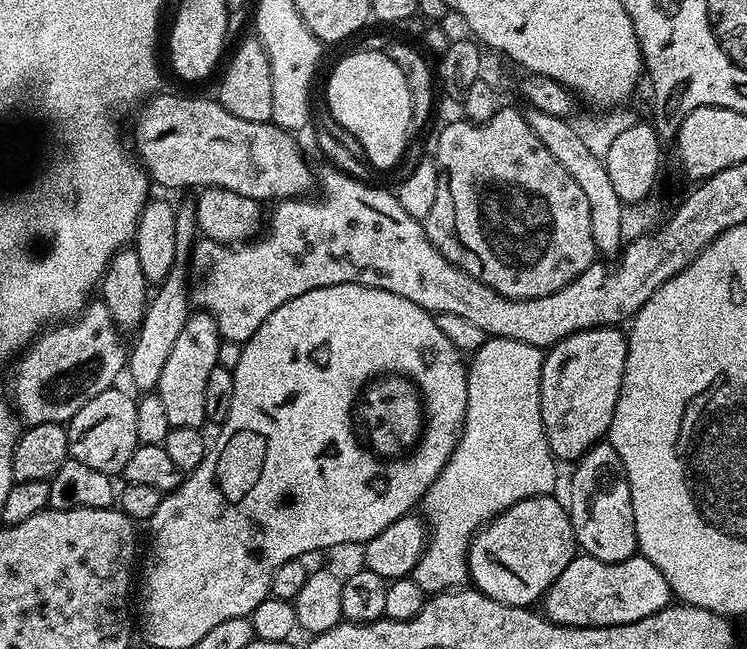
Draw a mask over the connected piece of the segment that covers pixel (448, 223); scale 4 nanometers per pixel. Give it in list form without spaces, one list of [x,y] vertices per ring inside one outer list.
[[[497,107],[494,118],[481,124],[473,124],[467,118],[459,119],[450,121],[436,136],[434,159],[438,172],[438,195],[434,197],[434,206],[430,210],[430,214],[422,221],[430,242],[451,264],[466,270],[466,274],[478,278],[478,282],[490,286],[490,290],[494,290],[506,298],[529,300],[530,298],[542,298],[546,294],[554,294],[554,290],[562,290],[562,286],[574,282],[574,278],[578,278],[578,274],[582,274],[582,270],[586,270],[598,260],[598,253],[594,246],[594,234],[590,234],[590,202],[586,202],[586,194],[582,194],[578,182],[574,182],[574,178],[570,178],[570,174],[566,174],[566,166],[562,166],[562,162],[558,162],[558,158],[554,158],[554,154],[550,154],[550,150],[546,150],[546,146],[542,146],[538,134],[534,134],[534,130],[530,130],[530,126],[525,122],[524,112],[521,109]]]

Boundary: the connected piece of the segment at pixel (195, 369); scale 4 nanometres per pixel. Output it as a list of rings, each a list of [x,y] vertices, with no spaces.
[[[193,311],[189,315],[186,326],[178,333],[174,341],[174,350],[170,350],[170,358],[166,358],[166,366],[162,366],[162,378],[158,378],[154,389],[155,395],[162,398],[166,409],[166,419],[172,428],[190,426],[200,428],[207,421],[206,416],[206,380],[218,365],[219,346],[222,341],[218,326],[211,312]]]

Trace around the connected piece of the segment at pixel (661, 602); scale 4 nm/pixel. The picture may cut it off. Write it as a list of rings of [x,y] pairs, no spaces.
[[[577,554],[572,557],[570,566],[558,574],[542,597],[543,615],[562,626],[618,626],[622,622],[638,622],[646,614],[654,614],[673,603],[672,588],[666,578],[645,556],[631,556],[626,562],[607,564],[593,556]]]

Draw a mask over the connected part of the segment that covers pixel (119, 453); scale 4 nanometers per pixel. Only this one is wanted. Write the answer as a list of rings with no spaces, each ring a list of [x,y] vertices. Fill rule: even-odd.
[[[120,386],[102,390],[102,394],[98,394],[98,398],[90,398],[90,402],[86,402],[86,406],[82,406],[82,410],[78,410],[78,414],[74,414],[74,418],[67,421],[66,427],[68,430],[69,457],[82,462],[82,466],[90,466],[99,472],[107,472],[109,474],[123,473],[126,462],[130,462],[130,454],[134,454],[136,445],[140,443],[136,400],[133,397],[128,397],[120,389]]]

